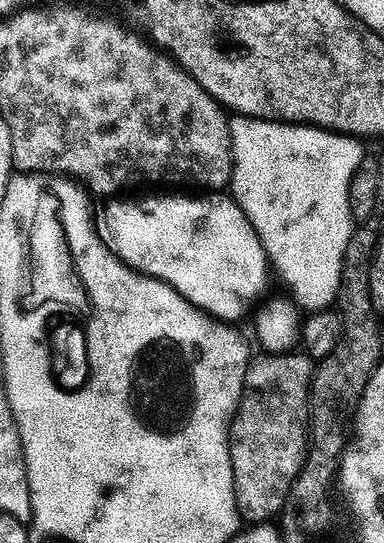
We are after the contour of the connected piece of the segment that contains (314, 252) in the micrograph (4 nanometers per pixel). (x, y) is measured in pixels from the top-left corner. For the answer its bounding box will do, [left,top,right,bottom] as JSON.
[228,114,363,312]

